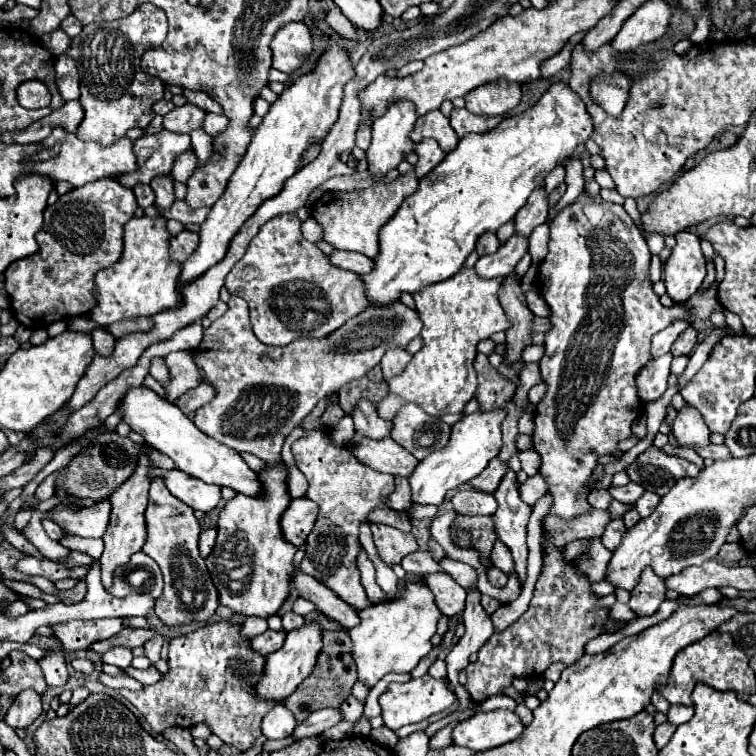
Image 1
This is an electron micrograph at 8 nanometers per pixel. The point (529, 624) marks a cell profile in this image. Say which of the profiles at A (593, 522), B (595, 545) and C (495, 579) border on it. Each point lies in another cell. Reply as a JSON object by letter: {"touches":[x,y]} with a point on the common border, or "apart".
{"A":{"touches":[552,548]},"B":{"touches":[581,573]},"C":"apart"}

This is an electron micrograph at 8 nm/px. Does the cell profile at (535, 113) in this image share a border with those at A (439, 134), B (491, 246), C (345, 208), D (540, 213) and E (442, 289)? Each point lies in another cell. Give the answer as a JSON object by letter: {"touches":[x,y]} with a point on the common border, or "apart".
{"A":{"touches":[455,147]},"B":{"touches":[481,235]},"C":{"touches":[391,218]},"D":{"touches":[526,201]},"E":{"touches":[438,281]}}

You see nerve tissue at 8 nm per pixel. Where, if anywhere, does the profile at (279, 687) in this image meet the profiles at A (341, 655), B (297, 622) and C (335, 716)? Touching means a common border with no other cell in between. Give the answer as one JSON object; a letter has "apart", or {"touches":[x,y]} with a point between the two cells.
{"A":{"touches":[311,670]},"B":{"touches":[296,629]},"C":"apart"}

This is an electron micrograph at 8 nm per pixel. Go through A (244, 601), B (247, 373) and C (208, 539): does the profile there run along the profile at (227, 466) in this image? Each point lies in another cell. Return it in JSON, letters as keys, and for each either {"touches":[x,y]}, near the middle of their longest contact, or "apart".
{"A":{"touches":[257,496]},"B":{"touches":[215,439]},"C":"apart"}

